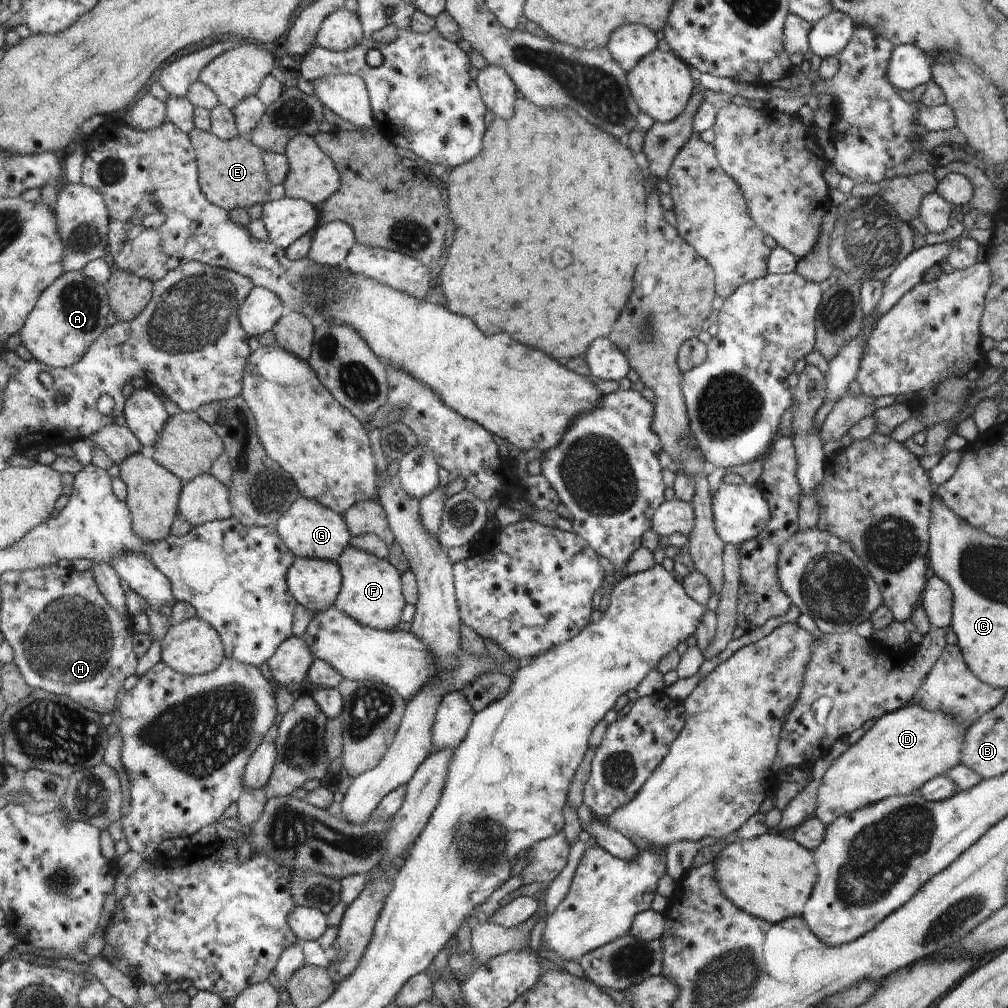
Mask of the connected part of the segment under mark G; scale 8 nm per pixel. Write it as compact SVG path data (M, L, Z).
M302 496L290 505L290 512L285 513L286 516L281 516L282 520L277 520L275 528L296 557L337 562L338 557L350 542L348 524L344 524L344 518L340 514L336 514L331 508L317 500L310 500Z

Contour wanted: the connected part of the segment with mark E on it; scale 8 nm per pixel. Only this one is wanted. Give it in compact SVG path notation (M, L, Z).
M196 127L190 135L197 148L201 170L201 187L215 205L233 211L235 208L249 209L266 202L269 177L262 166L262 150L248 136L238 136L232 140L222 140L214 131L206 132Z

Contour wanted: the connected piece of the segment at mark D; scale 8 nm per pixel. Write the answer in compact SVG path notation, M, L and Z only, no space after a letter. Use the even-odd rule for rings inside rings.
M916 703L881 716L856 744L850 745L848 750L826 769L817 790L814 817L828 826L842 815L853 813L867 804L918 792L929 780L938 775L946 775L960 764L967 730L968 728L951 717L950 713L931 711Z

